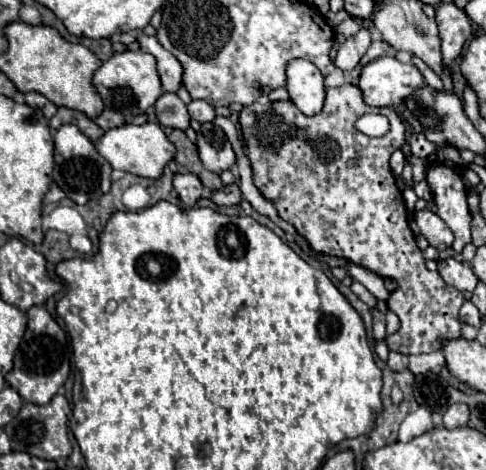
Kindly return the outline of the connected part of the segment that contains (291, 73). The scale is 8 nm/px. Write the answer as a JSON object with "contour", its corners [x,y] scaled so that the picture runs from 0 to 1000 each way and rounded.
{"contour":[[[607,123],[591,136],[591,196],[603,221],[628,243],[644,247],[665,230],[669,183],[656,145],[623,123]]]}

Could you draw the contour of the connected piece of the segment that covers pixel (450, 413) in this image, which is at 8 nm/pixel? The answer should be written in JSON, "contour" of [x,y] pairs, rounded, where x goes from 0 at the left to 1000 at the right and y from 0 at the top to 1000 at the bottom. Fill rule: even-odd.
{"contour":[[[932,860],[916,881],[912,881],[912,906],[916,911],[944,911],[961,906],[965,898],[965,868],[957,860]]]}

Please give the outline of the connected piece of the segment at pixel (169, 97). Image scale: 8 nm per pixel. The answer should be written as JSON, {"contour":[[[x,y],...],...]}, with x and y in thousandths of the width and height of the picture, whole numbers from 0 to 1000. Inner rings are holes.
{"contour":[[[335,196],[319,217],[319,243],[323,243],[327,264],[340,272],[381,277],[389,268],[385,226],[372,217],[372,209],[364,200]]]}

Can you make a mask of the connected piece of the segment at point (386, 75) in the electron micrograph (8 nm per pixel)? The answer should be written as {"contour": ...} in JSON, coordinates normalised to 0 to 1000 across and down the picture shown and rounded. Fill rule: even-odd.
{"contour":[[[784,119],[743,145],[739,191],[759,226],[821,226],[825,213],[846,204],[870,183],[866,153],[846,132],[825,132],[809,119]]]}

